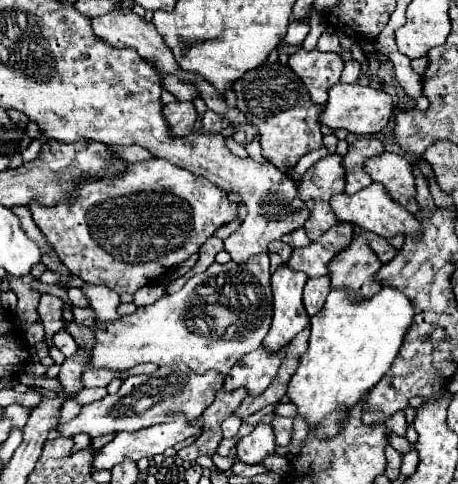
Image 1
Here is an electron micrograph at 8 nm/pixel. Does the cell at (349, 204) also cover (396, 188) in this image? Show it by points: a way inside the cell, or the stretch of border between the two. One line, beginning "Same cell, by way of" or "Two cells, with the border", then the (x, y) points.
Two cells, with the border (374, 182), (381, 184), (384, 187), (384, 192), (396, 204), (405, 208), (406, 212), (416, 215)

